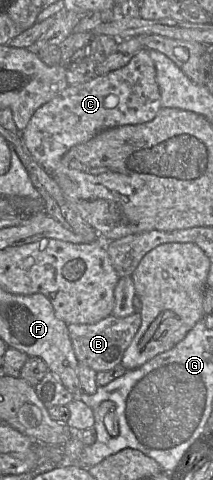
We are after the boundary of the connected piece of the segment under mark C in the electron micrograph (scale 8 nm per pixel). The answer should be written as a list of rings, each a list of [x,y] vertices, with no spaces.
[[[147,49],[140,50],[124,67],[88,82],[67,86],[55,98],[39,107],[21,131],[21,138],[32,157],[53,178],[64,154],[102,131],[124,125],[149,122],[161,109],[156,69]]]

